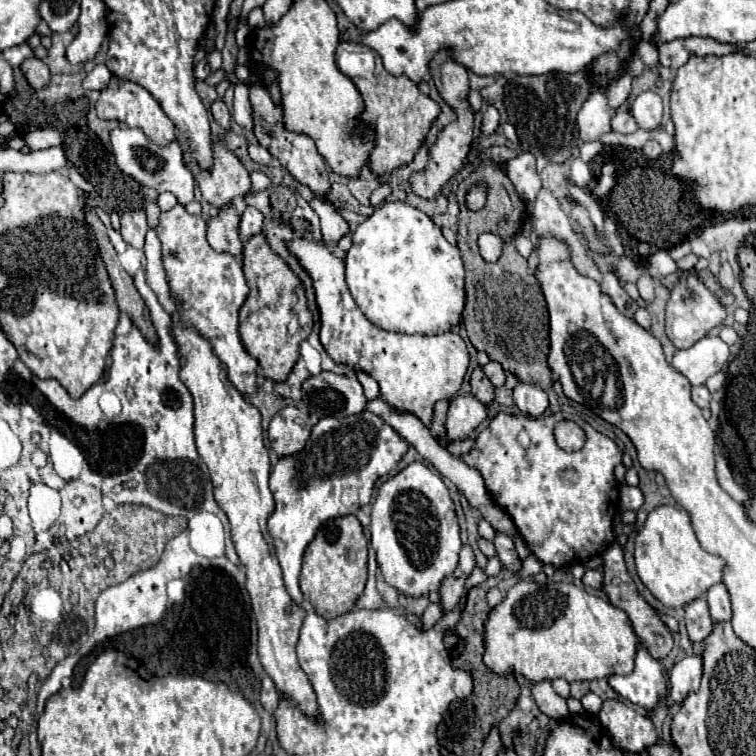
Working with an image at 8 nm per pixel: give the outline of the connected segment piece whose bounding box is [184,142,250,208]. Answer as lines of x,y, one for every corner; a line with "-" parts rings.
214,142
214,170
210,178
202,178
198,170
194,170
194,162
190,162
190,150
184,150
186,166
190,166
196,182
202,190
202,196
208,204
216,208
224,208
234,202
234,198
244,198
250,192
250,176
242,162
226,148
222,142

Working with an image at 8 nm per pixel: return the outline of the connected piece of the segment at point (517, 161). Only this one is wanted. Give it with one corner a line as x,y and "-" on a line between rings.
520,152
514,160
510,160
506,164
506,174
516,186
520,198
530,200
530,202
536,200
542,188
542,180
536,170
536,158
532,152

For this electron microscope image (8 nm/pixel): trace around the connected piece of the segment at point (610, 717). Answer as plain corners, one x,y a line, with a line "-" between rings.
604,700
598,718
622,752
640,754
658,742
652,720
620,700

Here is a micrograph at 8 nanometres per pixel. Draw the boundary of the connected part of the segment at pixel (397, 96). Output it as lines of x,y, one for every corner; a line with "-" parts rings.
376,58
374,78
376,78
374,84
370,84
368,80
354,80
354,82
360,88
364,102
366,102
366,110
362,114
362,120
366,124
374,126
374,130
378,134
376,146
370,154
368,164
380,176
384,172
390,172
390,170
410,162
410,158
414,158
414,150
420,148
430,124
440,114
440,106
430,96
422,94
418,90
418,86
408,76
404,76
404,74
392,76
390,72
386,72
380,58

